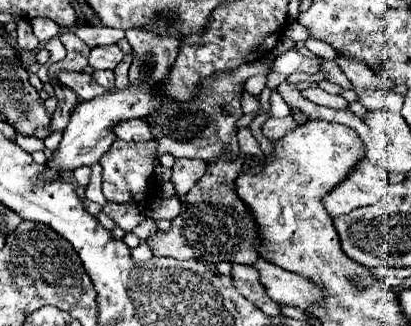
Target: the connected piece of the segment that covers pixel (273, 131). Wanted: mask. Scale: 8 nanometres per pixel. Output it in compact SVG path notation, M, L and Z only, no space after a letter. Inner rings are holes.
M269 117L263 125L263 135L269 137L269 139L281 139L289 129L295 127L295 121L293 117L283 117L283 119L275 119L275 117Z

